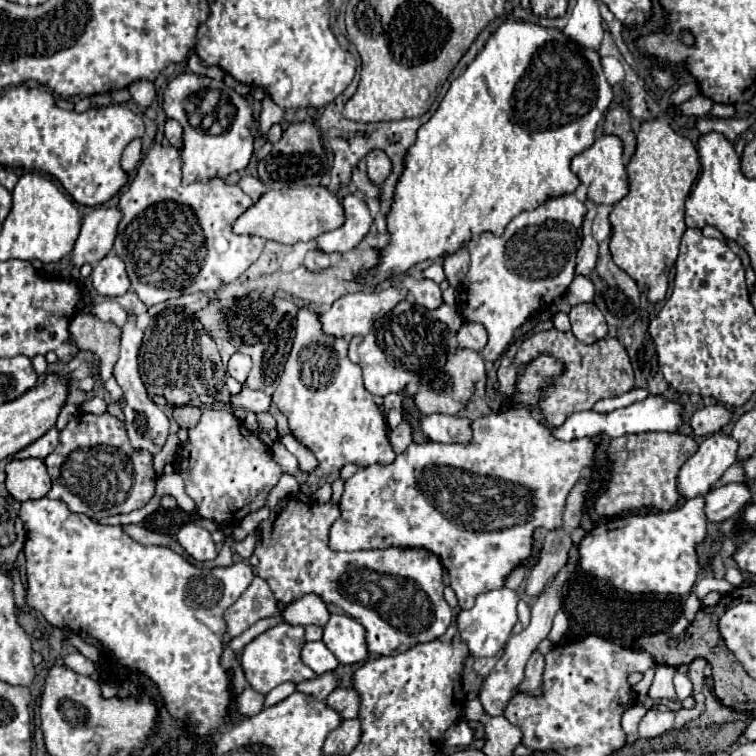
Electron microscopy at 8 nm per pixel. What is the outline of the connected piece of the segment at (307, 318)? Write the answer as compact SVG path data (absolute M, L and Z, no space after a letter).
M299 308L295 324L295 340L291 354L285 362L285 370L277 390L273 392L273 404L287 416L293 436L307 446L319 460L315 470L317 476L327 476L335 470L341 470L345 464L355 462L359 466L369 466L375 462L389 464L395 460L395 452L387 438L387 422L379 406L373 402L373 396L365 390L361 380L361 368L347 358L347 340L329 336L321 330L319 314L309 308Z

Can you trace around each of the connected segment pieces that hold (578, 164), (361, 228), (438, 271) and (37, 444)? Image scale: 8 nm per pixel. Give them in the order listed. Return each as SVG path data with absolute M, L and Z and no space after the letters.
M603 134L601 138L597 138L593 142L591 148L583 150L581 154L577 154L573 158L571 170L587 186L587 196L595 204L615 204L615 202L619 202L621 198L627 196L627 192L629 192L629 178L627 178L627 170L625 170L625 164L621 160L621 156L623 156L621 138L615 136L615 134Z
M347 194L343 198L345 208L345 224L337 230L325 232L317 238L317 248L323 252L347 252L355 248L365 234L369 232L369 226L373 222L371 210L367 202L359 194Z
M433 262L429 268L425 268L423 272L421 272L421 278L429 278L429 280L433 280L433 282L441 282L441 280L445 280L445 274L443 274L443 266L439 264L439 262Z
M51 428L45 436L41 436L39 440L35 440L29 448L17 452L13 458L41 458L43 460L57 446L57 438L59 438L59 430L57 428Z

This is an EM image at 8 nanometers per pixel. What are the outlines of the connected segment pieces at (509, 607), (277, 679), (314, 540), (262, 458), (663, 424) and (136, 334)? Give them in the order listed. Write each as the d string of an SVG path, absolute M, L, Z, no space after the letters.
M495 588L481 592L475 600L475 606L471 610L461 610L457 616L457 628L461 632L461 640L469 646L471 656L495 656L503 650L507 638L511 636L511 630L517 622L517 602L519 596L511 588Z
M281 622L269 630L265 630L261 636L257 636L253 642L249 642L243 648L243 670L245 670L245 678L247 682L261 694L267 694L269 690L273 690L277 684L281 682L303 682L309 680L313 676L317 676L309 666L305 666L299 658L301 648L305 644L303 638L303 626L291 626L287 622Z
M283 498L279 500L273 508L271 508L271 514L267 520L261 520L259 526L257 526L257 546L255 546L255 556L259 558L259 566L255 568L257 574L261 578L265 578L269 582L269 586L273 588L275 596L279 602L283 604L291 604L295 600L299 600L301 596L305 594L315 594L319 596L331 614L347 614L351 618L355 618L363 628L365 628L365 642L367 642L367 648L371 654L377 654L377 656L391 656L391 654L397 654L397 652L405 652L409 650L411 646L419 644L419 642L429 642L429 640L435 640L439 636L445 634L451 618L453 618L453 610L449 608L449 604L445 602L443 598L443 564L439 560L439 556L435 556L433 552L425 550L425 548L397 548L397 546L389 546L389 548L373 548L373 550L355 550L355 552L335 552L329 548L329 528L331 524L339 518L341 510L339 510L339 504L335 502L325 502L325 504L319 504L315 500L307 500L307 502L301 502L299 498Z
M201 408L201 418L197 426L189 428L189 438L179 446L177 458L175 458L175 472L185 482L185 492L195 500L197 514L201 518L213 520L217 524L221 522L239 522L251 512L257 512L265 506L269 492L279 482L279 464L273 460L269 448L261 442L261 438L251 432L243 420L239 420L231 410L227 408Z
M647 396L641 402L633 402L631 406L613 412L595 412L595 410L575 412L561 426L551 428L551 434L559 440L573 440L597 434L619 438L623 434L641 434L641 432L677 432L679 426L681 426L681 406L677 402L669 402L663 396Z
M133 312L127 314L127 322L123 326L123 338L121 338L121 354L119 354L119 360L115 364L115 380L117 384L121 386L123 394L125 394L125 408L123 408L123 414L125 414L125 420L123 420L123 426L125 426L125 432L131 440L131 446L135 450L143 450L143 452L149 452L149 454L157 454L161 452L167 436L169 436L169 420L167 416L161 412L161 408L157 404L153 404L149 398L147 398L147 390L139 378L139 368L137 368L137 356L139 356L139 346L142 345L143 332L135 326L135 320L137 316Z

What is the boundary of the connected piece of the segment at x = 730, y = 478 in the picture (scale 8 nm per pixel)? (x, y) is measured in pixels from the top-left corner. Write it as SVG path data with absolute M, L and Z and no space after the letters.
M733 464L725 474L723 474L723 478L719 478L713 486L725 486L725 484L729 484L729 482L745 482L745 474L741 472L741 468L737 468L737 464Z

